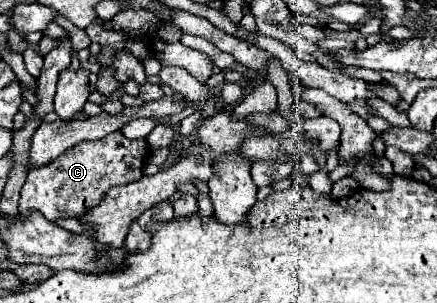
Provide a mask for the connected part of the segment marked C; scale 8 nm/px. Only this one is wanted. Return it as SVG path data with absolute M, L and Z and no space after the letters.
M121 131L106 135L95 141L83 141L70 147L58 159L44 167L34 167L20 193L20 215L28 215L30 209L40 211L48 221L62 217L80 217L90 211L90 207L102 201L102 195L110 187L138 181L142 177L142 167L146 165L150 147L146 139L130 140Z

